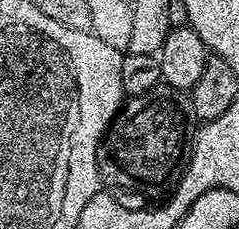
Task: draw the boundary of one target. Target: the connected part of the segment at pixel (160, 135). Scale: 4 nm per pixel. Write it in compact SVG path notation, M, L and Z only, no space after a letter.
M168 85L158 86L146 95L126 98L97 150L102 180L108 186L110 183L141 195L168 196L180 183L189 164L191 131L185 126L191 120L190 107L190 100Z

